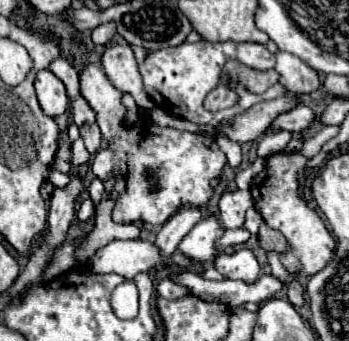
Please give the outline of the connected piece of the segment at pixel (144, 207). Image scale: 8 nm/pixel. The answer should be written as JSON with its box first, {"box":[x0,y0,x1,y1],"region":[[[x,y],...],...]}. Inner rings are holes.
{"box":[80,65,226,225],"region":[[[98,65],[84,67],[84,71],[80,75],[80,93],[94,109],[96,123],[100,125],[102,137],[108,143],[108,149],[100,149],[94,155],[92,173],[100,181],[106,181],[110,175],[114,175],[114,179],[116,179],[114,191],[106,193],[106,199],[114,201],[114,209],[112,209],[114,223],[142,221],[142,223],[158,225],[158,223],[166,223],[166,219],[170,219],[170,215],[174,215],[174,211],[178,211],[184,205],[196,205],[196,207],[208,205],[208,201],[212,199],[210,181],[220,177],[226,167],[226,155],[220,151],[214,137],[194,135],[188,131],[178,131],[174,127],[158,127],[156,123],[152,123],[152,129],[144,129],[144,123],[140,123],[140,121],[128,123],[126,121],[128,109],[122,103],[122,93],[106,79],[106,73],[102,73],[102,69]]]}

